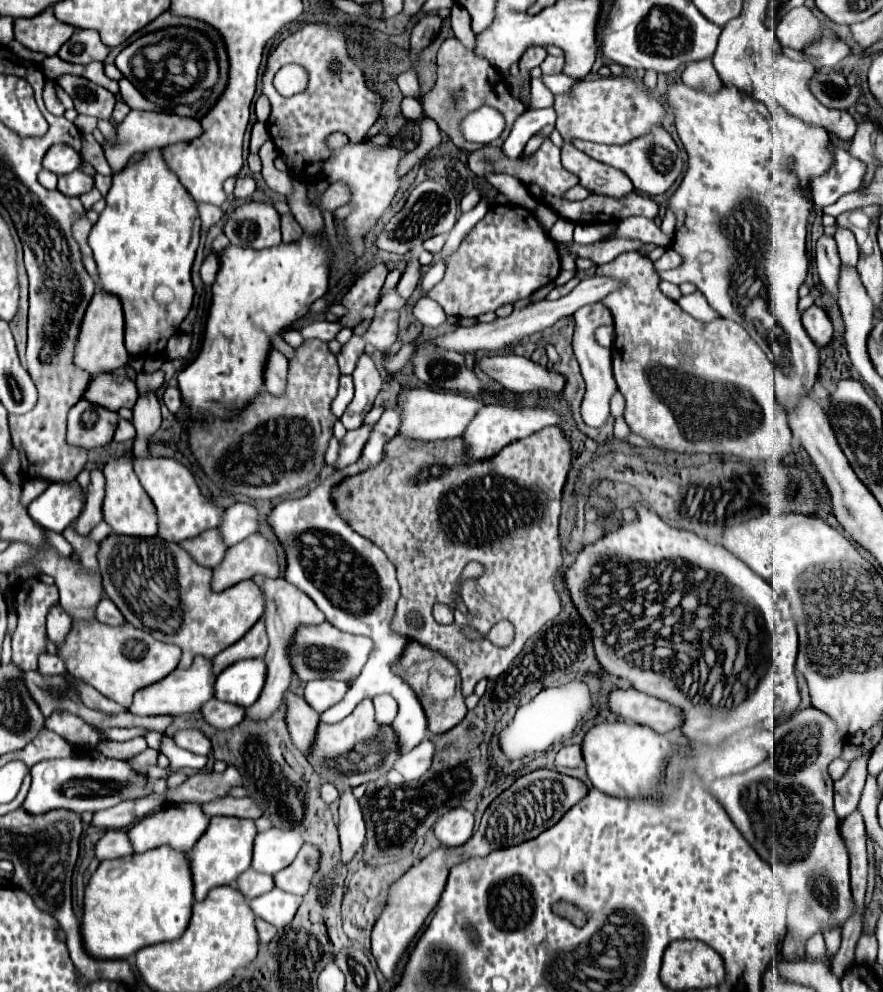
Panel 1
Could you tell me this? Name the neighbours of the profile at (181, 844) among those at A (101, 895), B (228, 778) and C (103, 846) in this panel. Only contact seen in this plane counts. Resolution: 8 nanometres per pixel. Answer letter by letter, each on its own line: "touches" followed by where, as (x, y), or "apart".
A: touches (160, 847)
B: touches (184, 802)
C: touches (129, 840)

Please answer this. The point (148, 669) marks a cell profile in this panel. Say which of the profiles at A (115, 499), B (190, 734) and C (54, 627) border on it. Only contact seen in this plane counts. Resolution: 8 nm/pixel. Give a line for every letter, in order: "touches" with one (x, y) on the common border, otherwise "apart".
A: apart
B: apart
C: touches (65, 634)

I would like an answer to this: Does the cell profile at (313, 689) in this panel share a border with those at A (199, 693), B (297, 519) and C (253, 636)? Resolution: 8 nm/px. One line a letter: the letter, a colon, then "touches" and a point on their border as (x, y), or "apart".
A: apart
B: touches (338, 701)
C: apart

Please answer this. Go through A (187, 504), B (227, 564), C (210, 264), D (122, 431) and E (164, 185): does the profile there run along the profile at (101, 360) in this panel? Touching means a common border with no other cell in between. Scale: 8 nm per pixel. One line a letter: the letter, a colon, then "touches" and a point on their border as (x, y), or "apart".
A: apart
B: apart
C: apart
D: apart
E: touches (123, 317)

